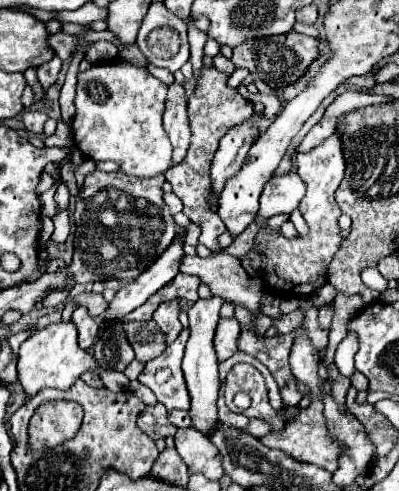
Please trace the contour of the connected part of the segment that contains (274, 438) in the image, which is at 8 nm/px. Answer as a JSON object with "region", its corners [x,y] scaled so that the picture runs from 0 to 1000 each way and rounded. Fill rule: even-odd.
{"region":[[[762,802],[777,811],[777,827],[767,839],[757,839],[742,855],[727,855],[707,876],[697,880],[677,880],[657,892],[657,900],[667,908],[687,908],[687,912],[702,912],[707,921],[727,925],[737,937],[747,941],[777,941],[777,945],[792,945],[822,961],[837,961],[842,949],[847,949],[847,925],[857,921],[852,908],[827,892],[822,876],[817,876],[817,864],[812,864],[812,847],[807,847],[807,819],[787,807],[787,802]]]}

